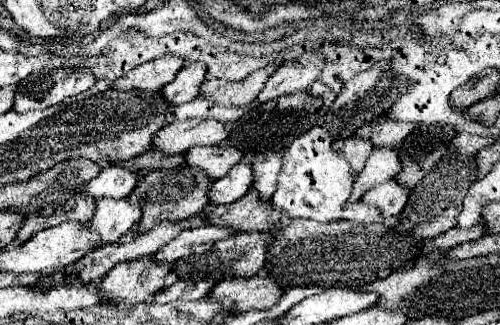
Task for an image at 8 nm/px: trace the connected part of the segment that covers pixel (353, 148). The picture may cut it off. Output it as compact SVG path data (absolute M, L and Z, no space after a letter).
M350 137L350 141L342 141L338 145L338 153L350 163L354 173L360 173L364 169L364 161L372 153L372 145L370 145L370 141Z

